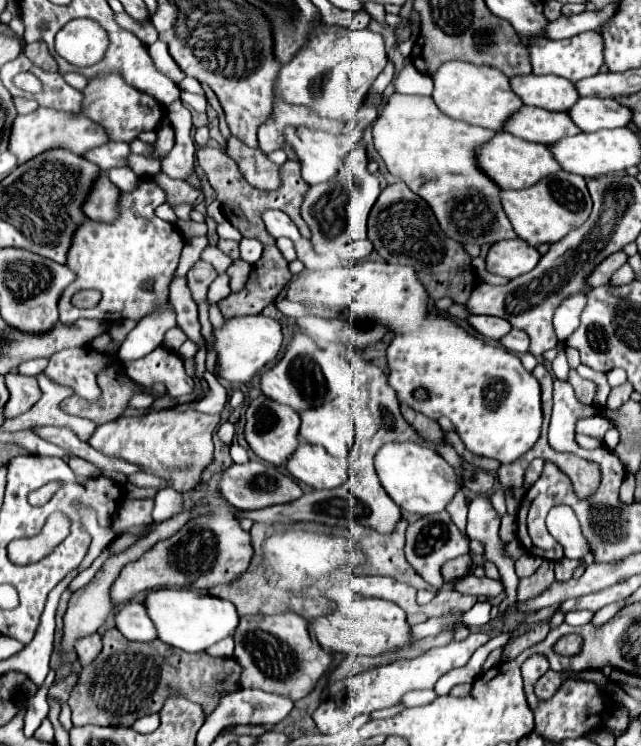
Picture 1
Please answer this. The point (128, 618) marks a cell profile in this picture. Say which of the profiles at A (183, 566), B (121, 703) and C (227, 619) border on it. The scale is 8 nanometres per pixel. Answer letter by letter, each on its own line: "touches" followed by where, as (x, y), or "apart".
A: touches (126, 603)
B: touches (132, 640)
C: touches (149, 618)

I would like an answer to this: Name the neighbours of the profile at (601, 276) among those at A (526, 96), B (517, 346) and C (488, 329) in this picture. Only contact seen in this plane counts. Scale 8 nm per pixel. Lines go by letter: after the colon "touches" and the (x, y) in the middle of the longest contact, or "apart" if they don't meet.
A: apart
B: apart
C: apart

